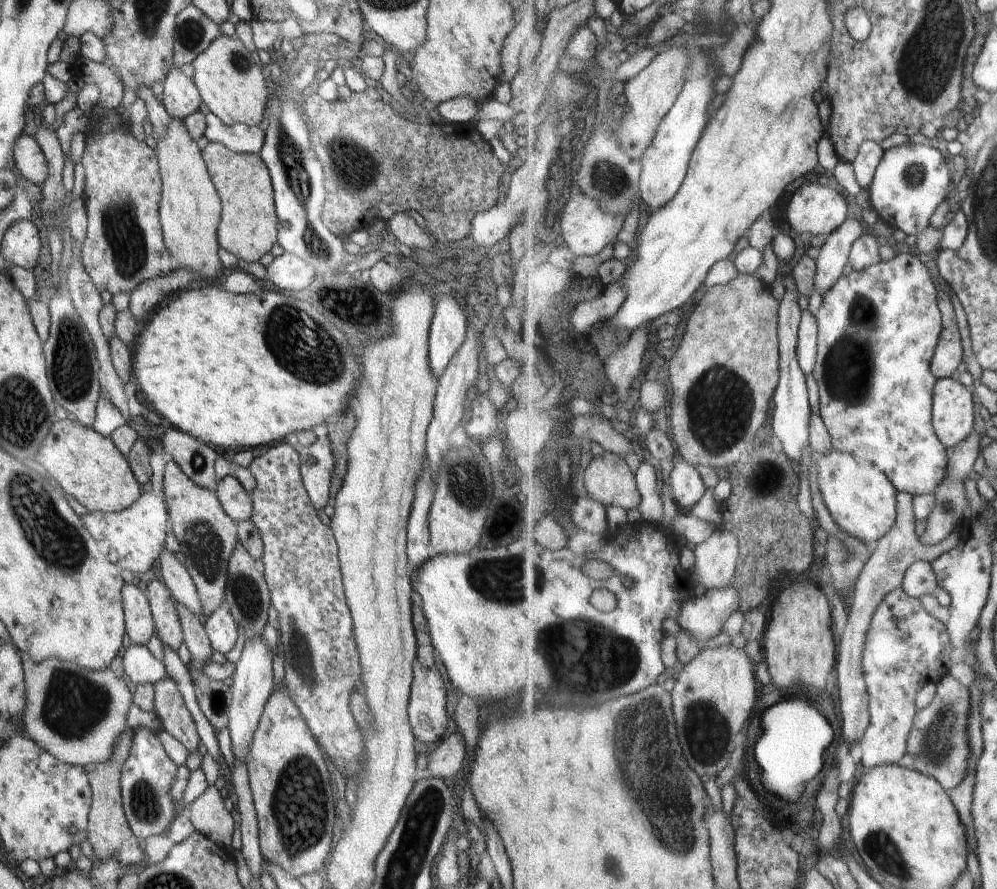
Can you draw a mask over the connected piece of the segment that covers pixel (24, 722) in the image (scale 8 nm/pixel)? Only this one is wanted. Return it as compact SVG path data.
M20 653L22 658L24 682L26 688L26 706L24 712L20 714L18 728L32 738L40 748L50 752L52 756L81 767L88 764L98 764L106 762L112 758L111 749L114 740L128 726L126 717L130 704L132 704L131 684L126 678L116 676L109 668L103 671L85 669L70 661L61 661L57 658L36 663L28 654Z

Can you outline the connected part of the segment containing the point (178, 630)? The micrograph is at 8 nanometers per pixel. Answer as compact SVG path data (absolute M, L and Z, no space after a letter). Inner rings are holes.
M155 577L147 586L145 593L150 603L155 633L162 644L166 644L168 648L172 648L172 650L178 652L183 642L183 632L178 612L174 608L174 602L170 600L170 598L173 598L173 594L168 590L168 587L162 582L160 577Z

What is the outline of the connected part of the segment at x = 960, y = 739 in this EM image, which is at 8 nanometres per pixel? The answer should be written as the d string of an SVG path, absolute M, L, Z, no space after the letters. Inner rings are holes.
M951 674L938 681L936 700L919 711L910 735L909 753L918 771L938 779L949 792L966 781L970 773L972 745L970 744L970 716L972 716L972 687L962 684Z

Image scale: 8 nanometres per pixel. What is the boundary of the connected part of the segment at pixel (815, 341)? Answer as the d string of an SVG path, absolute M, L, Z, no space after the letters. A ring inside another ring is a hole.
M809 308L803 311L798 352L804 372L814 375L819 354L819 322Z

